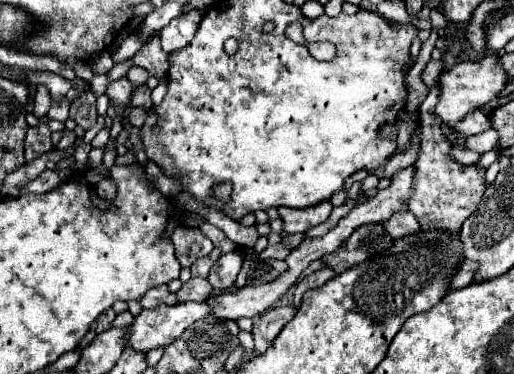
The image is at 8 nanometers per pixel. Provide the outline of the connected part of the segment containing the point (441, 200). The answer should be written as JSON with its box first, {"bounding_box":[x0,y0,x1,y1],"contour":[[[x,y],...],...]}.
{"bounding_box":[408,83,484,233],"contour":[[[438,83],[428,91],[424,103],[420,105],[420,151],[414,163],[414,195],[410,197],[408,209],[416,215],[420,227],[446,229],[458,233],[462,223],[474,213],[484,193],[484,171],[476,167],[458,165],[448,157],[452,145],[444,139],[440,131],[440,119],[434,115],[434,103],[438,103]]]}

